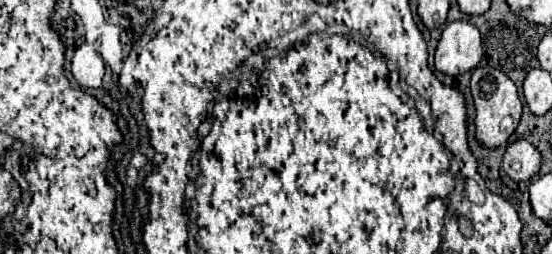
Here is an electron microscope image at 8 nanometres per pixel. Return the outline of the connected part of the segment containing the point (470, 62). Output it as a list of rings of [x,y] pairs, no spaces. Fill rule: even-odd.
[[[457,20],[445,26],[441,40],[435,50],[435,68],[449,76],[459,76],[477,68],[483,56],[483,44],[479,30],[465,22]]]

